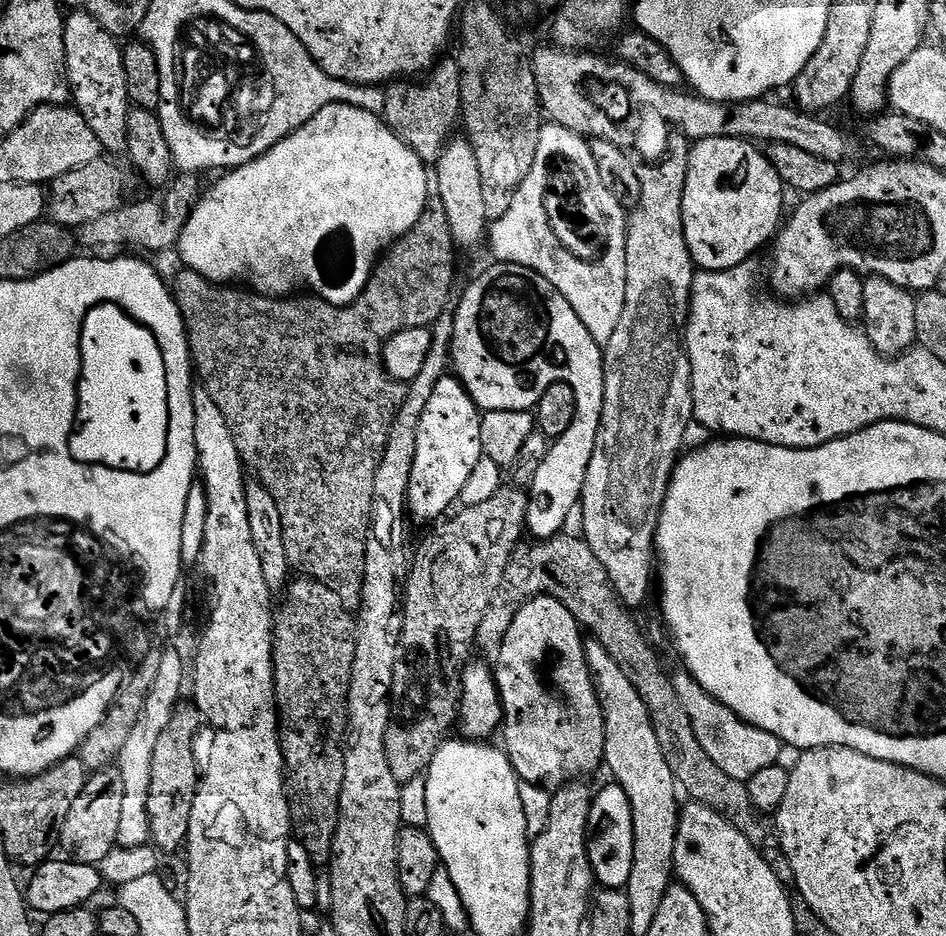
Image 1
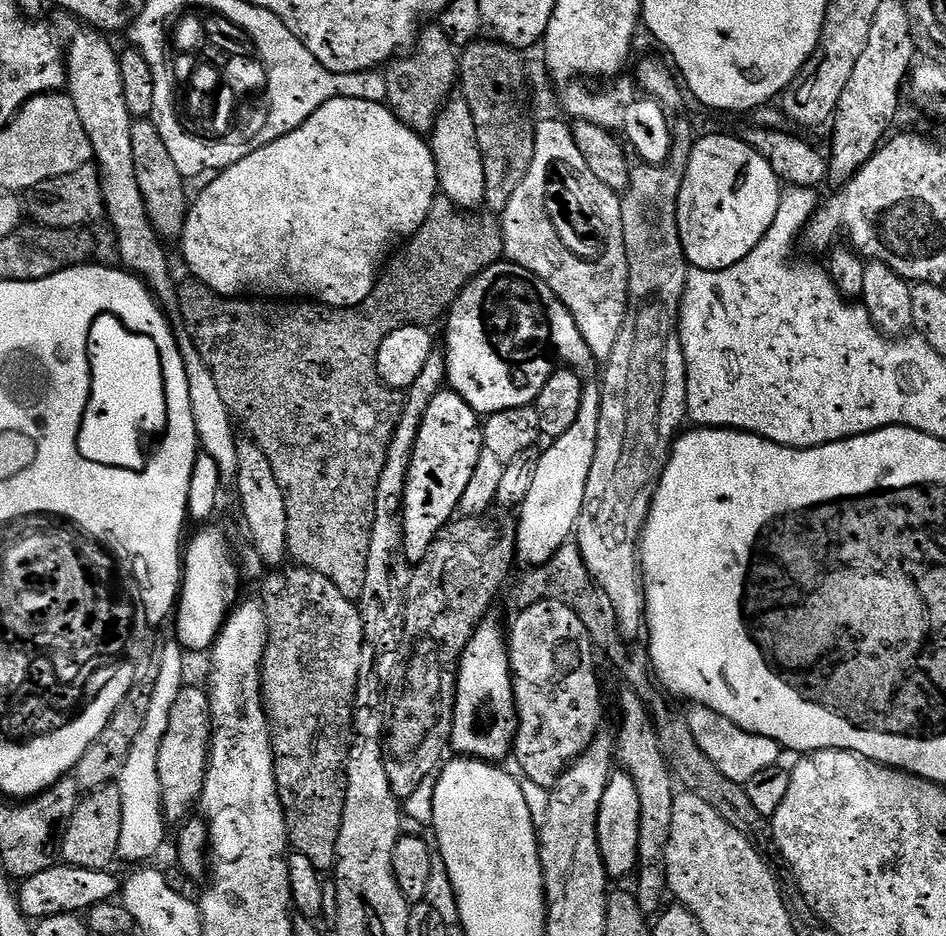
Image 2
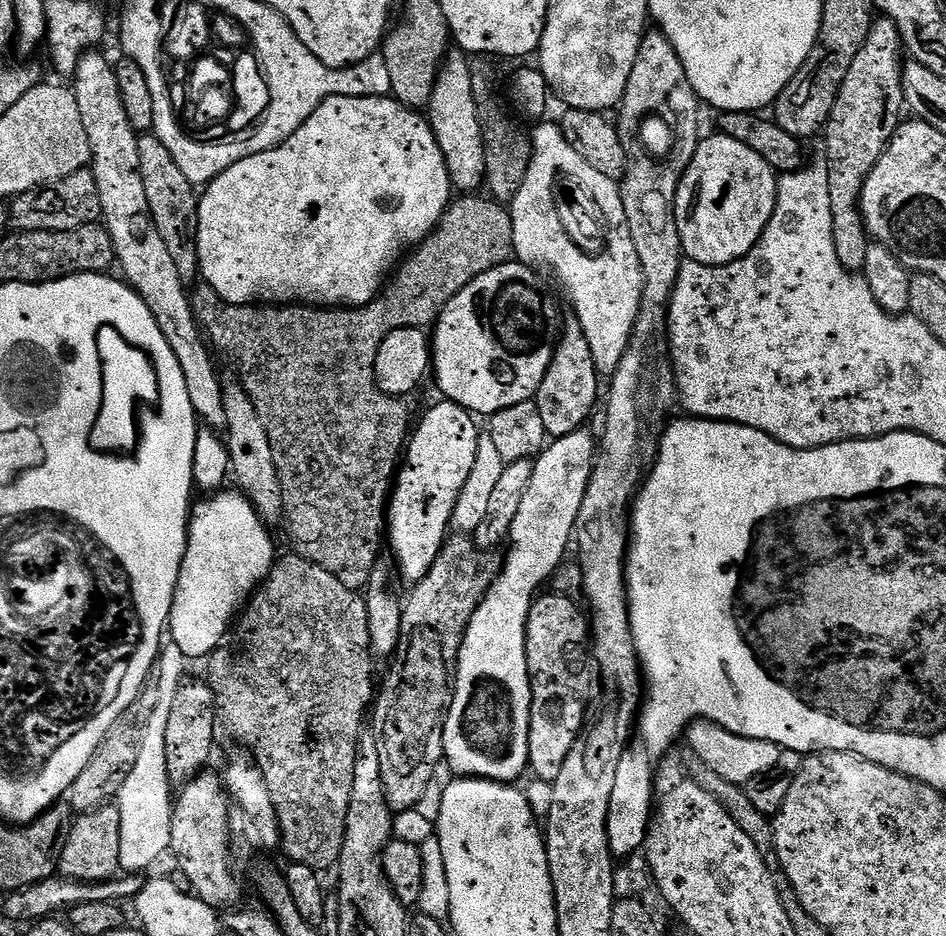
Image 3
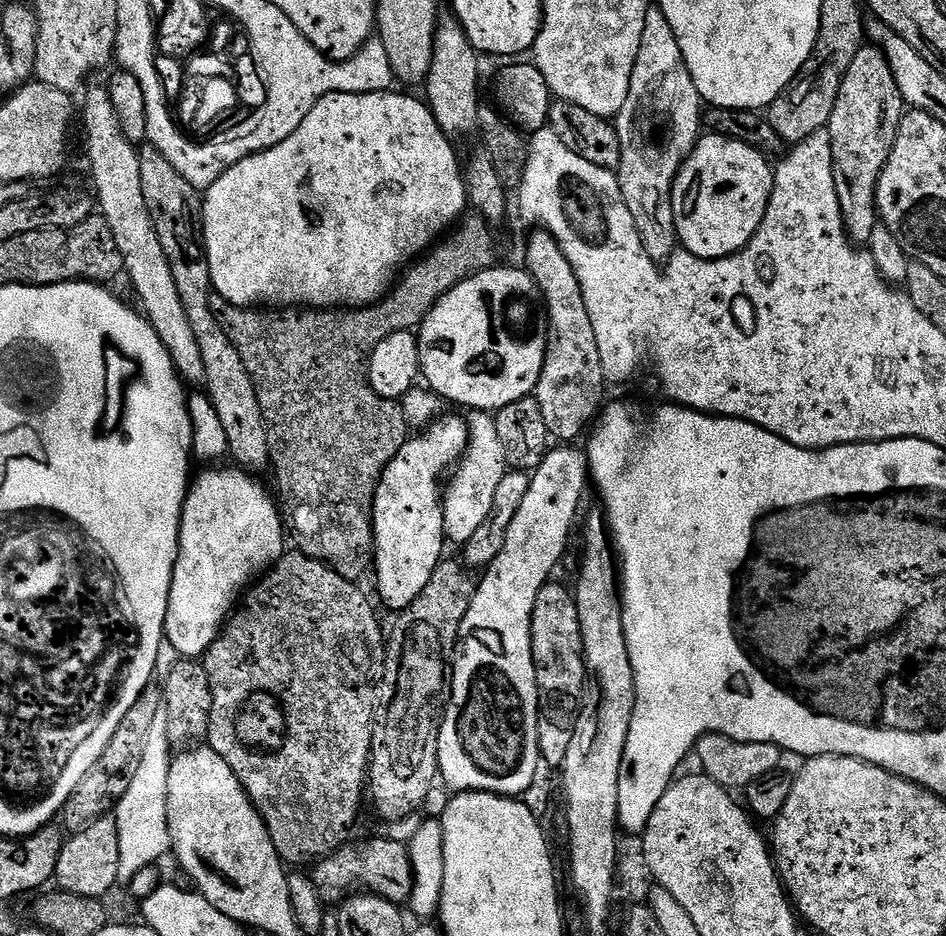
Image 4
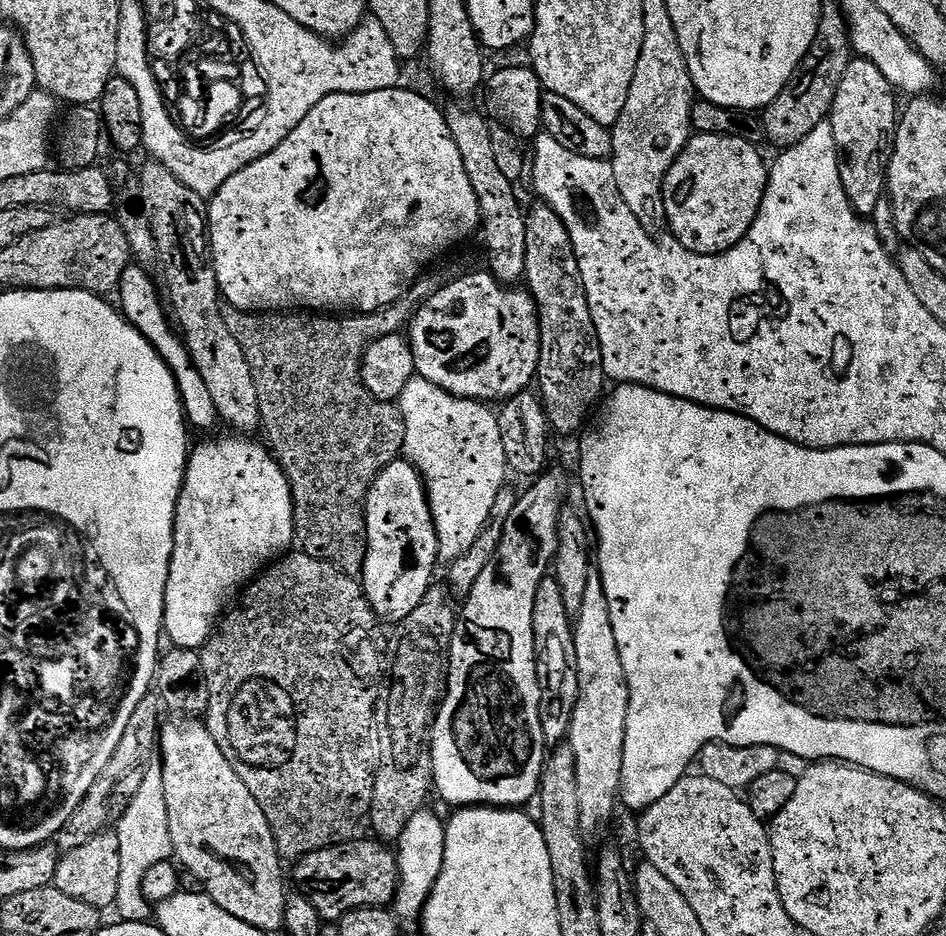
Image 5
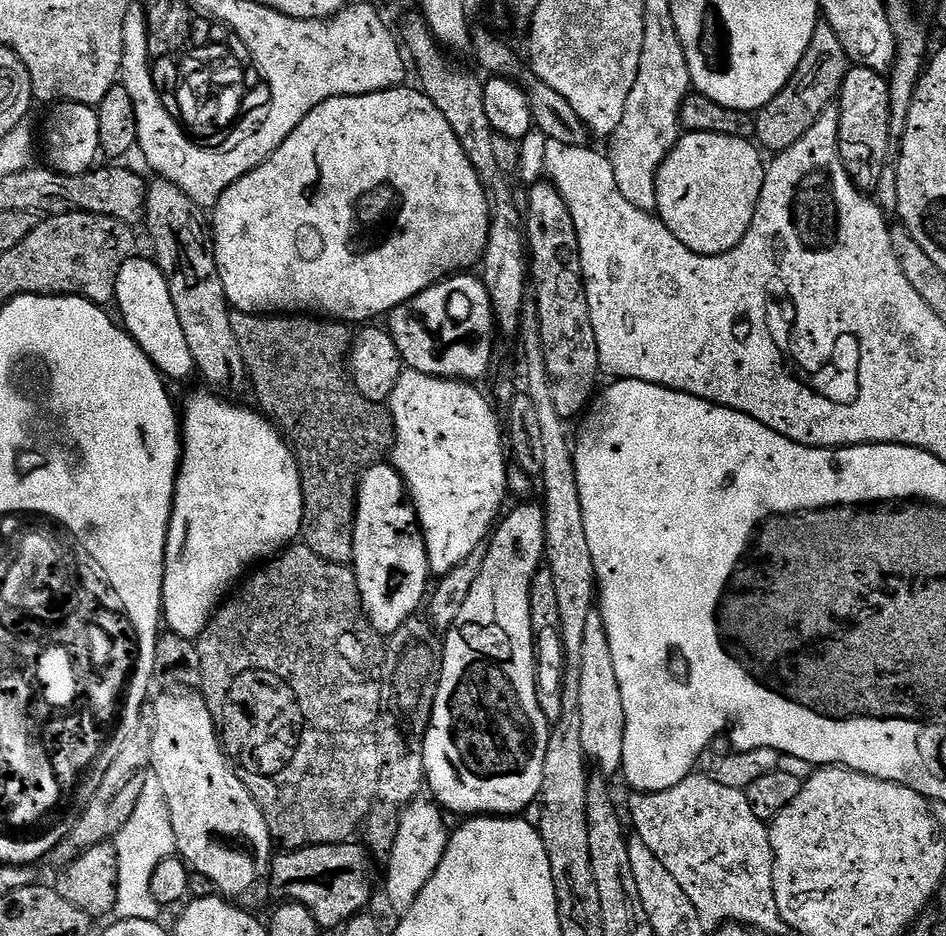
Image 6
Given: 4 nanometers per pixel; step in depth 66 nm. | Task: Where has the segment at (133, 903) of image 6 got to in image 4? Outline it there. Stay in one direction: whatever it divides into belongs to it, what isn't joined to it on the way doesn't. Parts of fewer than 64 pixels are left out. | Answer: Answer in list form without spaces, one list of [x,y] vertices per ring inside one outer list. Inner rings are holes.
[[[161,714],[154,718],[150,735],[146,737],[146,750],[142,750],[142,762],[130,790],[122,794],[116,803],[114,815],[118,822],[118,842],[120,843],[120,878],[127,882],[138,874],[138,870],[153,867],[165,855],[169,855],[172,839],[168,829],[168,779],[174,759],[174,745],[168,740],[168,717]]]

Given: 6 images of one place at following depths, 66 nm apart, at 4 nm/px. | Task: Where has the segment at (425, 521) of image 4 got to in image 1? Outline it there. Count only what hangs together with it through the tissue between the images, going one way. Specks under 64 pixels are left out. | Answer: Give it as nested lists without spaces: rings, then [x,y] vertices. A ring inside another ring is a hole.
[[[455,375],[445,376],[438,386],[434,386],[434,394],[430,394],[426,410],[422,410],[418,454],[414,454],[414,474],[410,474],[408,506],[415,519],[417,516],[420,520],[439,521],[445,515],[443,512],[459,501],[466,482],[470,482],[470,474],[474,474],[474,466],[478,466],[484,456],[481,415],[481,409]]]

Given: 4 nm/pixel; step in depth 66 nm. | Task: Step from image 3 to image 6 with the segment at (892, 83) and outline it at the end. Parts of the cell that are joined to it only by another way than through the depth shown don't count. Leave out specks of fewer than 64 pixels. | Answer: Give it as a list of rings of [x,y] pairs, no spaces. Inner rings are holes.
[[[849,67],[840,87],[838,97],[840,121],[840,161],[857,188],[865,194],[872,194],[878,186],[882,170],[890,167],[888,147],[893,147],[894,137],[890,130],[890,92],[887,79],[881,73],[869,68]]]

